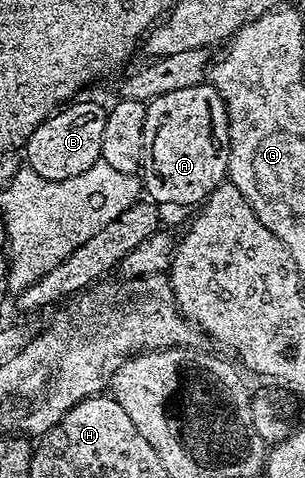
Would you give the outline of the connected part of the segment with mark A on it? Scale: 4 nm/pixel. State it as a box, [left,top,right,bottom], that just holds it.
[143,83,229,206]

